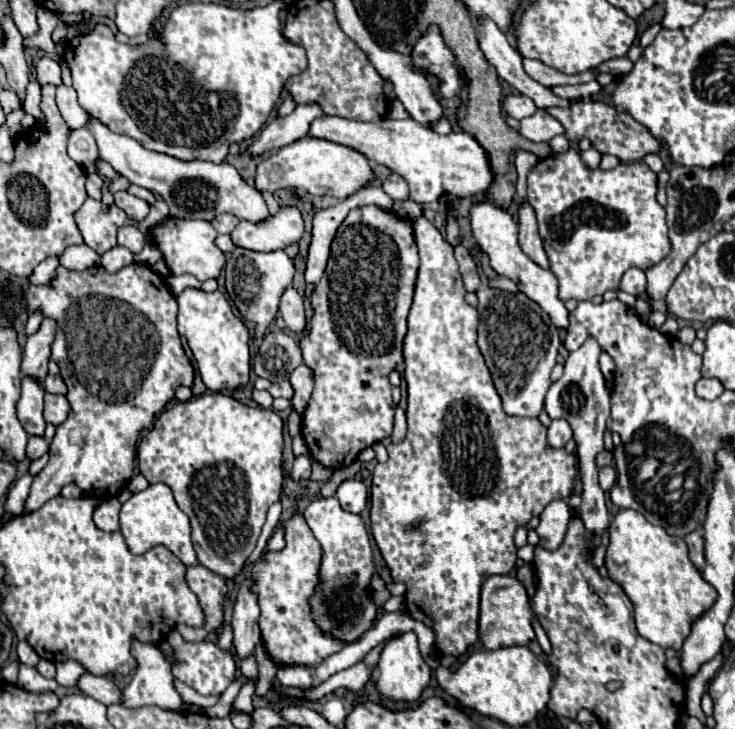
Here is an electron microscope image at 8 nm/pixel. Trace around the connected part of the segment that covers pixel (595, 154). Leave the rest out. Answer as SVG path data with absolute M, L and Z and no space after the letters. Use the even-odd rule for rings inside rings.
M590 148L590 150L586 150L586 152L580 152L580 156L582 156L582 162L588 166L588 168L598 168L598 164L600 164L600 152L598 150L594 150L594 148Z

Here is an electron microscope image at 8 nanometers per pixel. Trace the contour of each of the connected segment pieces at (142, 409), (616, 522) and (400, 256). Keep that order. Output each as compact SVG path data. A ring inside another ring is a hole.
M130 264L116 274L108 274L102 266L82 272L58 266L56 278L48 286L30 286L26 298L30 312L42 310L42 314L54 318L58 324L52 360L58 362L60 374L68 386L66 398L70 402L70 414L56 426L56 436L50 444L50 460L44 470L34 476L24 512L40 510L50 498L58 496L66 484L76 484L86 494L100 500L114 498L132 478L140 432L152 426L154 416L174 398L178 386L192 386L194 382L194 368L184 354L176 330L176 298L168 290L164 278L146 264ZM98 314L112 314L112 320L98 322Z
M620 510L610 522L606 568L608 576L622 584L626 596L634 604L638 634L662 648L680 650L682 640L690 634L690 624L700 618L718 596L688 558L686 542L650 524L636 510Z
M362 206L350 210L340 224L332 242L332 254L322 280L316 284L310 302L314 316L310 332L300 340L304 364L314 372L314 392L302 416L302 436L310 454L324 468L350 466L358 454L382 442L392 434L394 402L390 394L388 374L404 360L406 318L412 304L414 282L418 272L418 250L412 234L412 222L378 206Z

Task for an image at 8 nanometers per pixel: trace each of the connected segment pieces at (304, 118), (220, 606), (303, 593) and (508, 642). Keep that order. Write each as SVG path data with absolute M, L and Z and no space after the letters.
M318 104L296 106L296 110L290 116L276 118L270 124L266 124L260 130L260 134L252 140L252 144L246 148L246 154L250 158L256 158L256 156L262 156L264 152L278 150L286 144L292 144L294 140L304 138L308 134L310 122L320 114L322 110L318 108Z
M194 566L194 568L188 568L186 582L190 586L190 590L200 600L200 606L206 614L206 626L194 630L194 628L186 628L186 626L180 624L176 630L180 632L180 636L186 642L206 640L212 632L216 636L220 636L222 624L224 624L224 600L226 600L226 594L228 594L224 578L210 572L204 566Z
M296 512L292 518L280 524L284 528L286 546L278 552L268 550L252 566L252 592L258 596L260 606L260 634L266 648L266 654L278 666L320 666L328 656L340 652L346 642L334 638L330 632L318 628L312 620L310 598L316 592L320 566L322 566L322 548L314 534L310 532L304 514Z
M490 576L482 584L480 598L480 618L478 618L478 642L486 650L498 650L502 646L524 646L534 640L532 630L532 610L528 604L528 596L524 586L516 580L516 576Z

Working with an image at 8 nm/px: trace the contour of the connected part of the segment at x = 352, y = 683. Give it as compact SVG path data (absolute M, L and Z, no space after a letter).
M382 646L374 648L362 662L358 662L352 668L346 668L346 670L330 676L326 682L322 682L318 686L312 686L312 688L306 688L306 690L294 688L294 686L278 686L276 692L282 698L306 698L306 700L320 700L320 698L332 694L338 688L358 692L358 690L364 688L364 684L372 676L372 670L374 670L374 666L376 666L376 662L380 658L380 652L382 652Z

